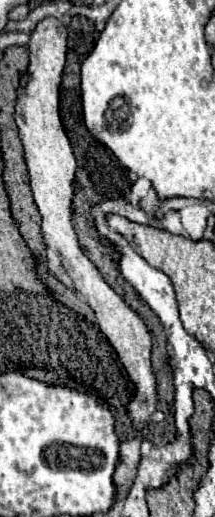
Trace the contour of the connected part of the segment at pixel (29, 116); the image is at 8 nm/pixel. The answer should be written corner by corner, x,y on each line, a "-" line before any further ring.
46,17
32,31
32,39
28,45
30,51
30,67
26,75
26,83
18,91
16,103
16,125
20,129
20,139
24,145
24,157
30,175
30,187
34,201
42,215
42,233
50,251
56,251
62,259
66,273
74,281
74,289
78,295
86,299
98,319
100,331
106,335
110,345
116,349
124,369
130,379
136,383
136,397
128,405
128,415
136,429
142,429
144,423
154,413
156,401
156,375
152,371
150,353
152,353
152,335
146,329
144,321
124,303
124,299
104,281
96,265
86,257
78,243
78,235
72,221
72,197
74,197
74,177
76,177
76,157
72,145
64,133
60,121
60,81
62,69
66,63
66,27
54,19

